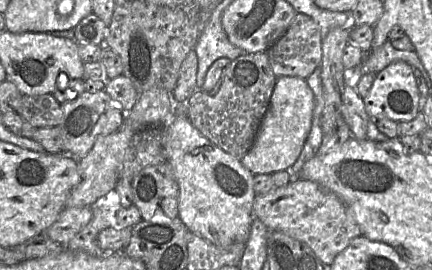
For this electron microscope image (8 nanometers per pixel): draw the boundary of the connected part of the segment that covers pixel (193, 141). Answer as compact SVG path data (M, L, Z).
M186 115L173 116L167 127L167 158L179 187L178 217L186 228L218 245L247 242L256 193L253 174L233 155L203 136Z

